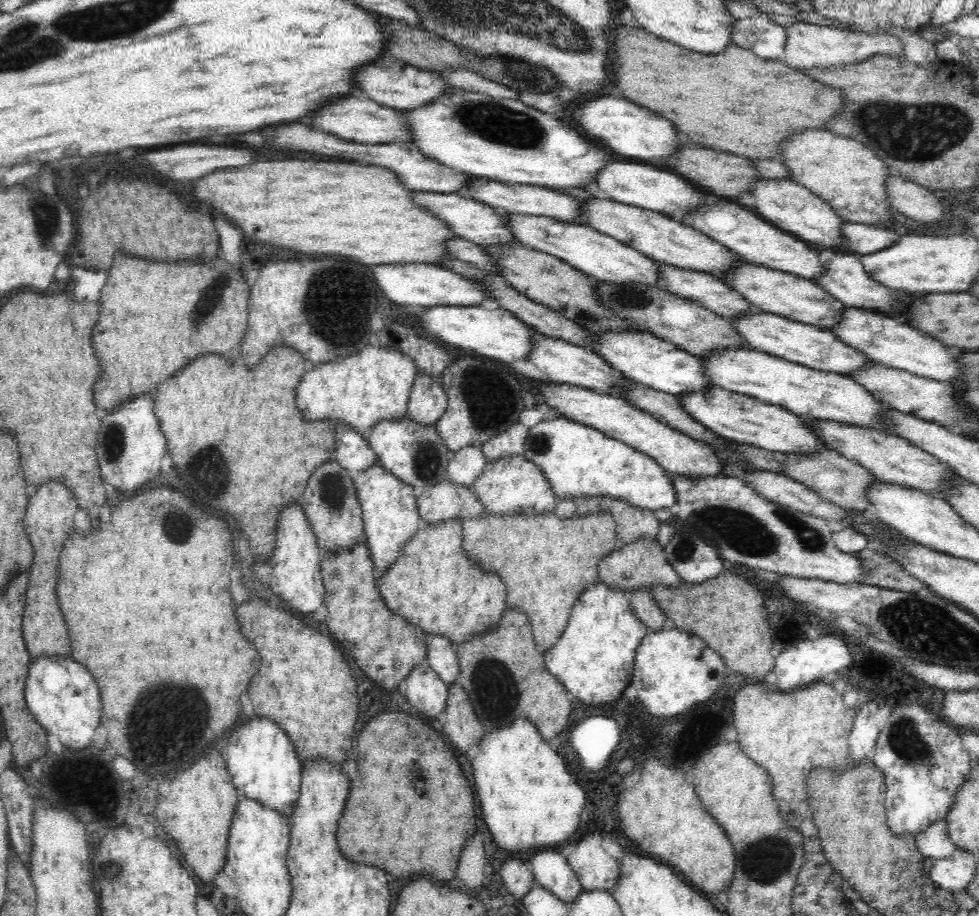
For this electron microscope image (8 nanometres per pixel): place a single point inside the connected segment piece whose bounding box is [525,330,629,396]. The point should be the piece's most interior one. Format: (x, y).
(565, 364)

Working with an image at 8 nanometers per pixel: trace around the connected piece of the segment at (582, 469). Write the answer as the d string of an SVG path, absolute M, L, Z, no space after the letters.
M560 416L549 422L540 421L532 427L528 431L523 456L536 463L558 499L610 497L652 512L673 509L676 503L671 478L650 455L606 437L594 427L572 422L570 418Z

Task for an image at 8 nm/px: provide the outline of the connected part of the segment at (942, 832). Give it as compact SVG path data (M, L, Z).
M934 822L924 834L918 834L915 838L918 851L932 862L949 859L957 850L949 836L948 824Z

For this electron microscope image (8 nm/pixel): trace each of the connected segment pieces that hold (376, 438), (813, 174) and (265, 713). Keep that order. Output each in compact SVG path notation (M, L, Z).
M408 418L398 421L384 419L374 425L368 432L366 441L376 456L376 464L394 474L400 481L408 483L416 492L430 485L446 481L446 470L455 455L444 445L434 425L420 425Z
M814 130L814 134L794 138L794 142L790 142L790 150L778 152L778 157L788 171L788 179L824 199L842 220L869 225L890 224L892 221L896 212L890 210L885 188L889 166L861 142Z
M250 600L246 606L242 604L238 610L238 622L242 622L242 630L246 630L246 638L250 638L250 642L254 642L254 646L258 646L258 654L260 654L260 672L250 680L250 700L254 706L254 712L260 718L278 718L278 722L282 722L282 730L286 730L286 734L290 734L290 743L294 745L300 766L304 766L308 761L318 761L320 756L316 754L326 754L326 758L334 758L334 762L344 762L346 760L346 740L350 740L350 734L354 734L354 724L358 718L358 696L356 696L356 682L352 678L352 672L348 668L348 664L344 662L344 654L342 650L328 638L322 636L318 630L314 630L312 626L306 626L296 614L290 614L288 610L280 610L280 608L272 608L268 606L264 600Z

